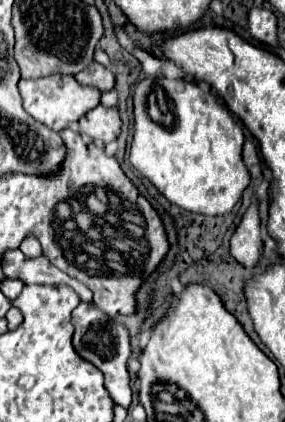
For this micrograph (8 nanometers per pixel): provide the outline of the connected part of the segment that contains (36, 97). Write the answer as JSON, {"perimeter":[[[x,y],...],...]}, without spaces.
{"perimeter":[[[63,74],[39,78],[39,80],[21,80],[19,90],[21,90],[21,96],[23,96],[25,110],[35,120],[49,126],[55,132],[61,132],[63,128],[77,122],[81,116],[85,116],[89,110],[93,110],[101,100],[101,90],[99,88],[83,86],[73,76],[63,76]]]}

